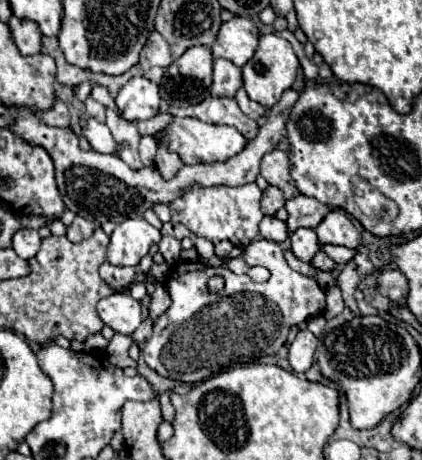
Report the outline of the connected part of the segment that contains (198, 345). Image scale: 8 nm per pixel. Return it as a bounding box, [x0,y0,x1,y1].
[144,239,324,383]

